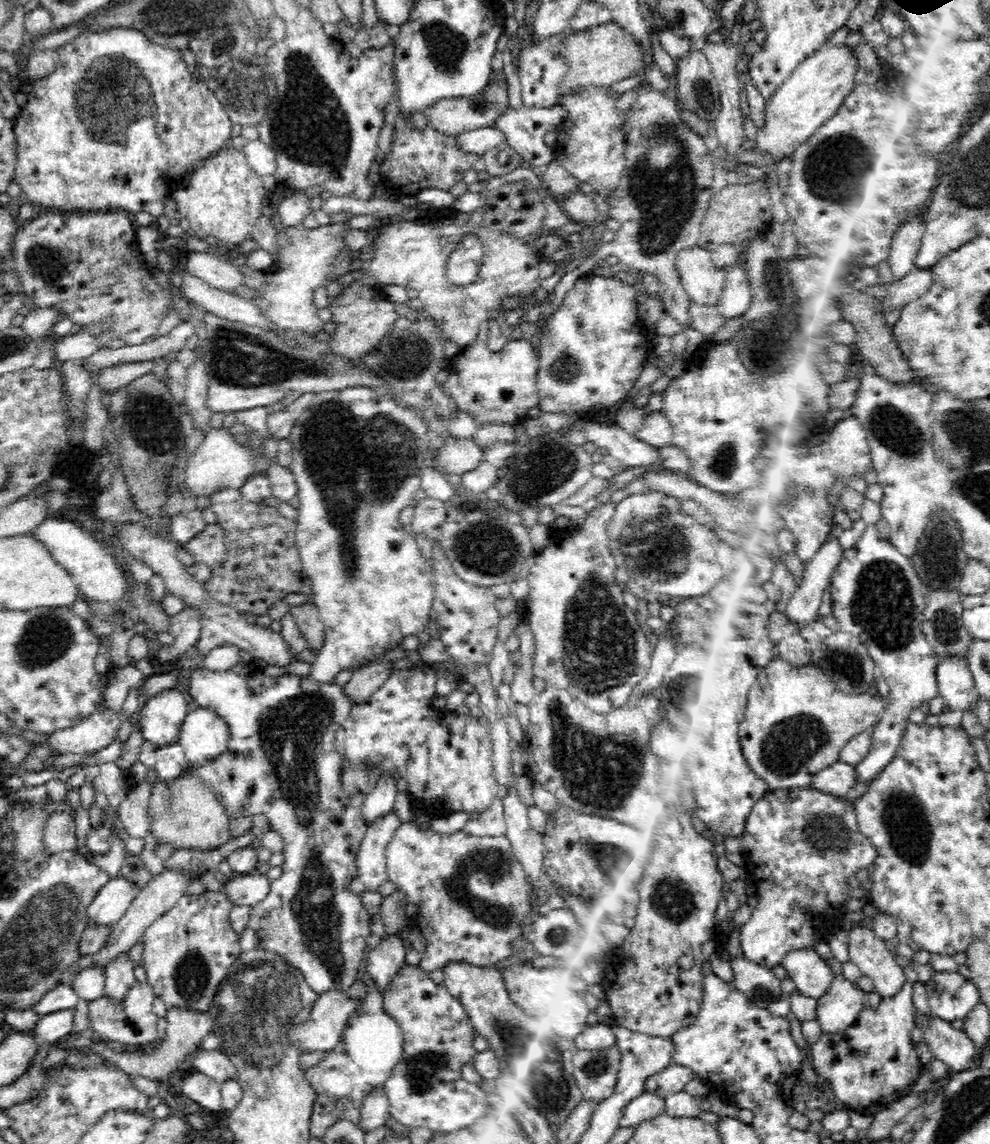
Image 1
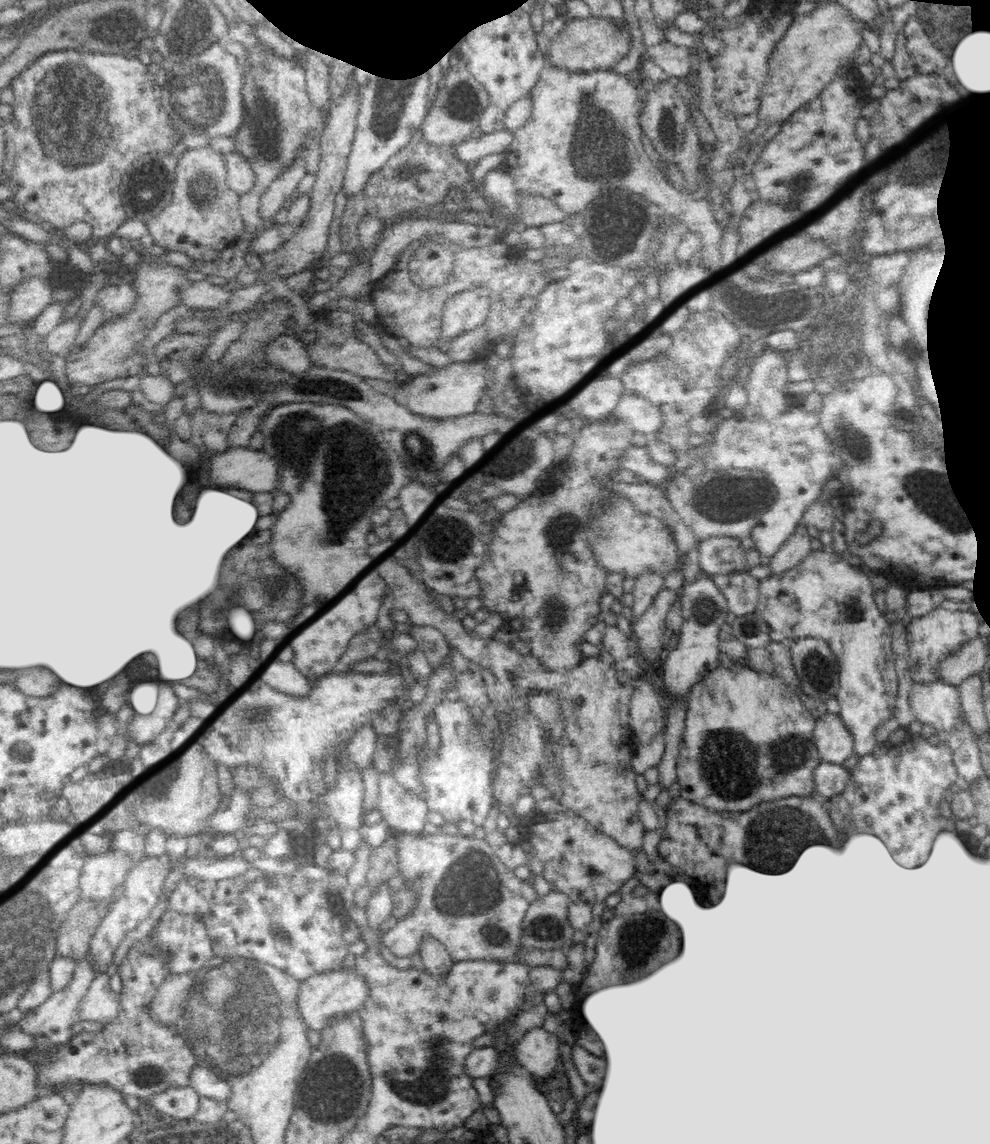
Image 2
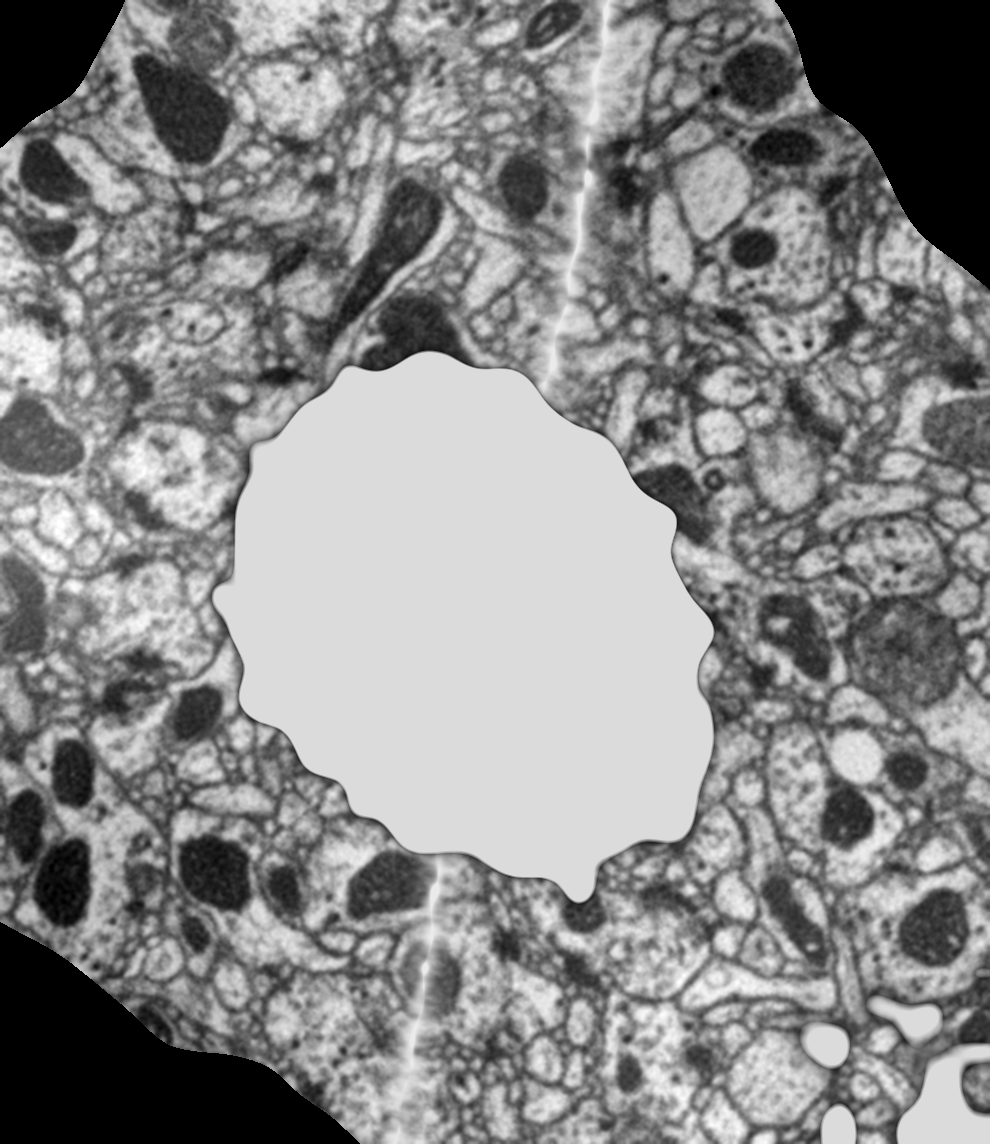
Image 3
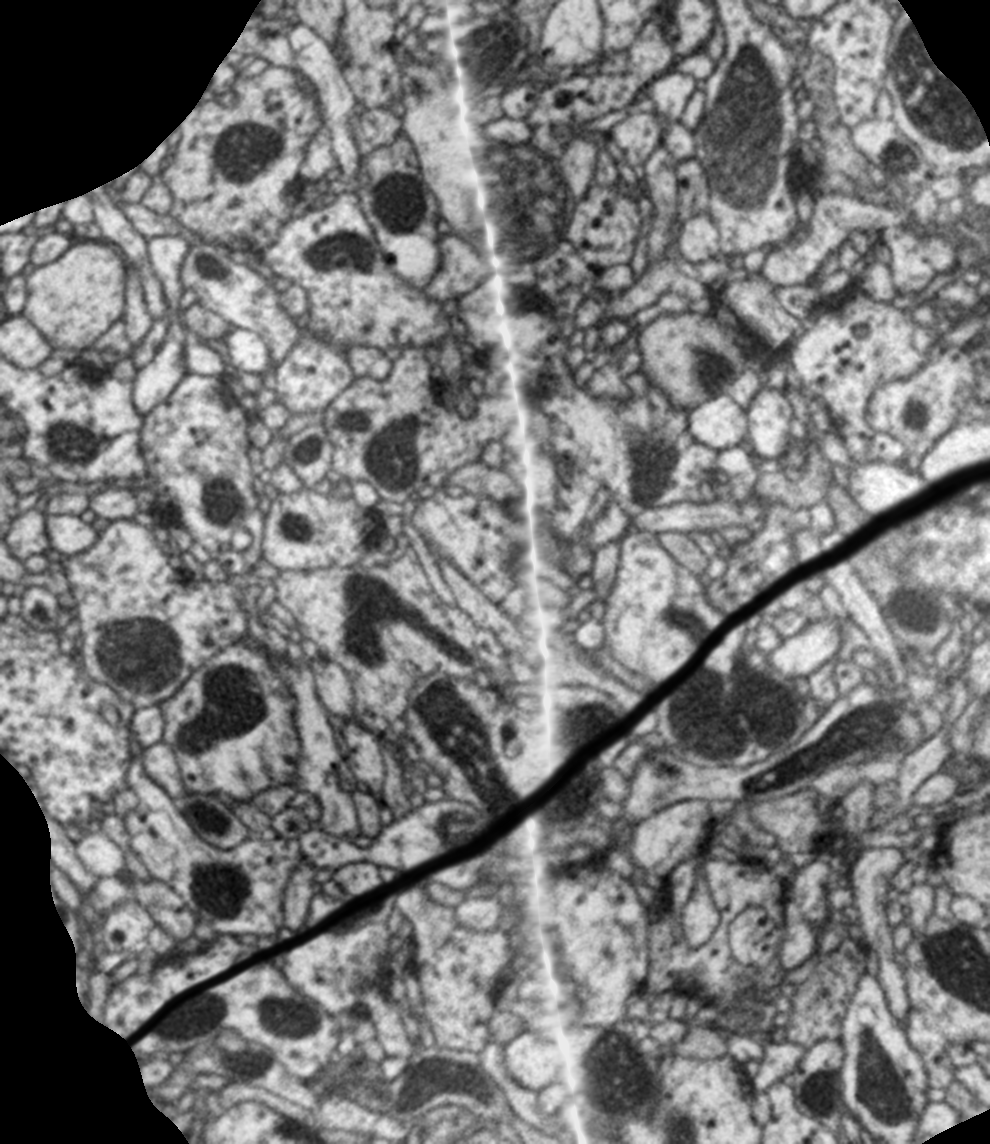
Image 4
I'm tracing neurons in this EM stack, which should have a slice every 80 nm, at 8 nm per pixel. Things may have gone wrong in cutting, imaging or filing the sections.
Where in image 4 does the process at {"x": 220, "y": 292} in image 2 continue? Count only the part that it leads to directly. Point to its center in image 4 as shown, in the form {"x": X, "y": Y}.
{"x": 937, "y": 788}

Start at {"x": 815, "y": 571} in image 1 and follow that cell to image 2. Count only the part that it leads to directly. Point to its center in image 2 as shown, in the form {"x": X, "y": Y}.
{"x": 788, "y": 557}

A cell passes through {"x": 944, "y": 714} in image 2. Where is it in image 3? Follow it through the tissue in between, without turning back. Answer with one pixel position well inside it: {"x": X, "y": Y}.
{"x": 229, "y": 978}

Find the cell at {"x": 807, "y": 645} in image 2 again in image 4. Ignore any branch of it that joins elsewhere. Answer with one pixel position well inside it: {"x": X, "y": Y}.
{"x": 213, "y": 820}

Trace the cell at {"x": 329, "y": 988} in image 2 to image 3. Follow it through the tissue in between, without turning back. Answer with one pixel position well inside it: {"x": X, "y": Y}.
{"x": 851, "y": 703}

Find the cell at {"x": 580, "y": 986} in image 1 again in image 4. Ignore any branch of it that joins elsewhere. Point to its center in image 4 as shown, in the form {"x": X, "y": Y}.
{"x": 330, "y": 253}

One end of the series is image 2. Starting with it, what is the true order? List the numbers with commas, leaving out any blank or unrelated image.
2, 4, 3, 1

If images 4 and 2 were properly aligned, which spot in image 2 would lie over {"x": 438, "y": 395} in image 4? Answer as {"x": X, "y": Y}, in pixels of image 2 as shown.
{"x": 397, "y": 907}

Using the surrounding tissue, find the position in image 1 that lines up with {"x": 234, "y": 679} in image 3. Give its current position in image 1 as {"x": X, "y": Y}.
{"x": 718, "y": 514}

